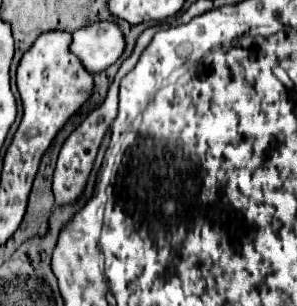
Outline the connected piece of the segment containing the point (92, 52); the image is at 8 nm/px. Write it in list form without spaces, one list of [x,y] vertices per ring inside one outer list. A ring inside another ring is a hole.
[[[99,21],[97,25],[87,25],[87,29],[77,29],[69,49],[81,57],[91,73],[99,73],[123,55],[125,37],[115,21]]]

